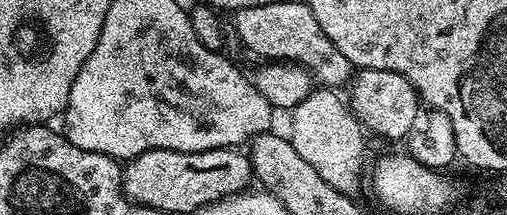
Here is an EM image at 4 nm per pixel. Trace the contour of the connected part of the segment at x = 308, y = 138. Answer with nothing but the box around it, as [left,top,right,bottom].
[289,87,366,198]

